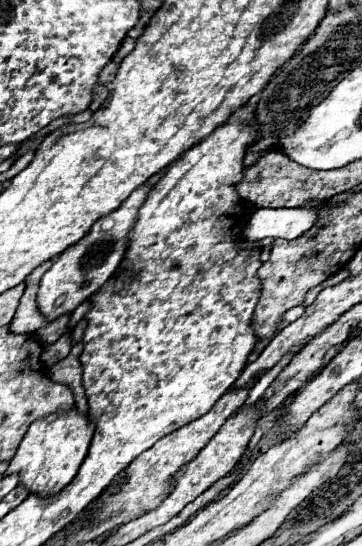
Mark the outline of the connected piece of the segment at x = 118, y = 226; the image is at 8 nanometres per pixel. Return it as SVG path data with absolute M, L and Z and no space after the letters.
M148 185L138 187L116 211L98 219L98 223L92 225L90 233L82 237L76 245L68 247L44 273L44 277L40 279L40 289L38 289L38 305L40 305L40 313L44 315L48 323L66 313L72 313L80 303L84 303L92 293L96 293L112 277L112 273L120 265L120 259L126 251L128 231L134 227L136 213L142 207L148 191L150 191Z

